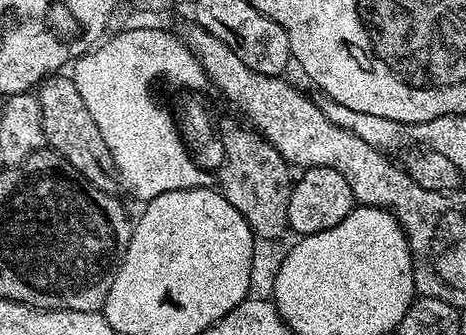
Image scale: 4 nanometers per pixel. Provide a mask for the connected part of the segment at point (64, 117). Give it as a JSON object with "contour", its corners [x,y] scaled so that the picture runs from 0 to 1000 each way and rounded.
{"contour":[[[109,224],[79,266],[88,307],[88,379],[97,391],[101,433],[142,475],[191,546],[200,546],[200,558],[227,576],[247,576],[260,543],[242,463],[234,463],[234,439],[217,391],[208,391],[208,367],[200,367],[200,343],[191,343],[191,319],[182,319],[174,272],[165,272],[150,227],[135,227]]]}

